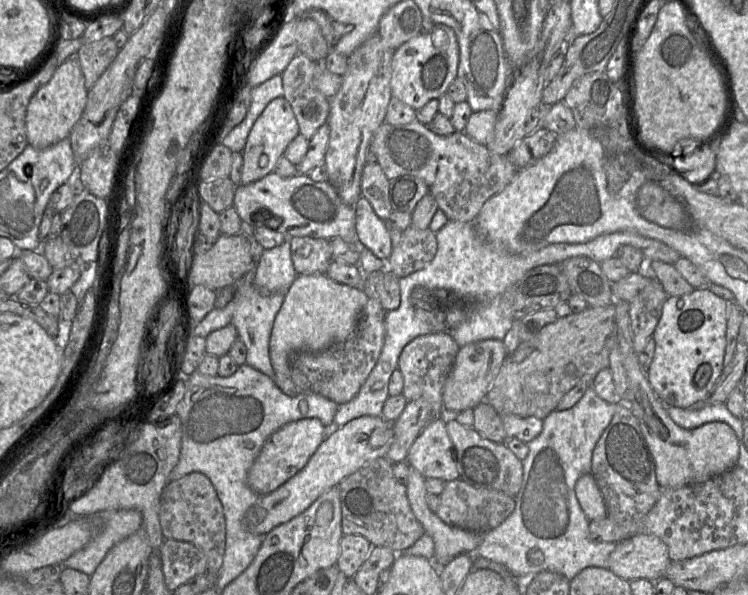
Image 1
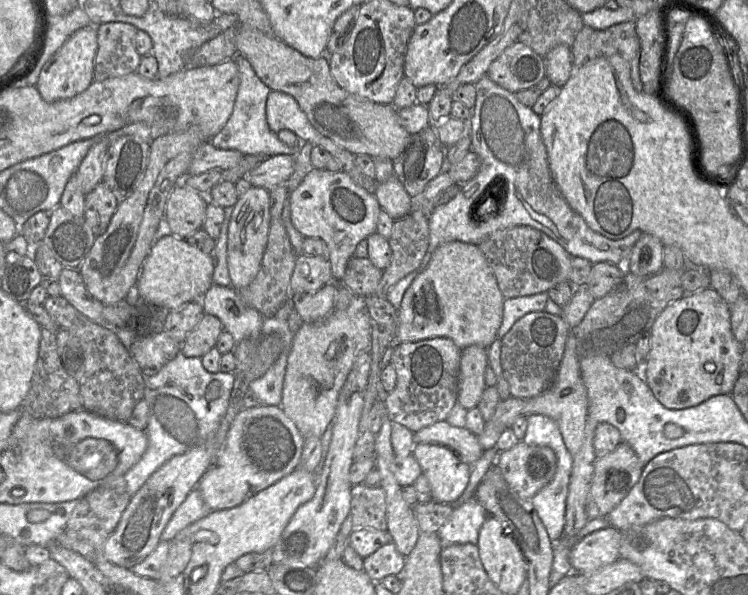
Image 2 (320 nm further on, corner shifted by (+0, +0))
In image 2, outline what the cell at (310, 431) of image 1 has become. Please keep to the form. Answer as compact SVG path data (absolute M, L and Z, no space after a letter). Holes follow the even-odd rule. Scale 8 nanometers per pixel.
M280 406L242 408L215 463L196 488L211 511L235 507L297 469L303 443L304 437Z

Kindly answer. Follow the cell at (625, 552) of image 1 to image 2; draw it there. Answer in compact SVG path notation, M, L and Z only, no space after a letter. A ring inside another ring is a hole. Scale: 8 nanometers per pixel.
M612 526L585 536L570 549L569 561L573 571L592 574L616 562L620 558L622 536L623 533Z

